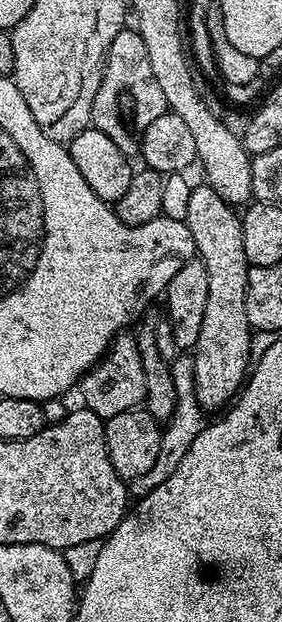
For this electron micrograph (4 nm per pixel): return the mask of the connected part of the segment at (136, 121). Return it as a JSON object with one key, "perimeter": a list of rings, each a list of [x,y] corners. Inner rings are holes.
{"perimeter":[[[122,28],[119,36],[111,40],[99,92],[95,92],[95,104],[91,104],[92,129],[105,133],[119,147],[119,152],[137,156],[141,152],[141,133],[147,124],[159,120],[166,112],[163,92],[151,72],[151,59],[147,57],[143,36],[139,36],[136,29]]]}

